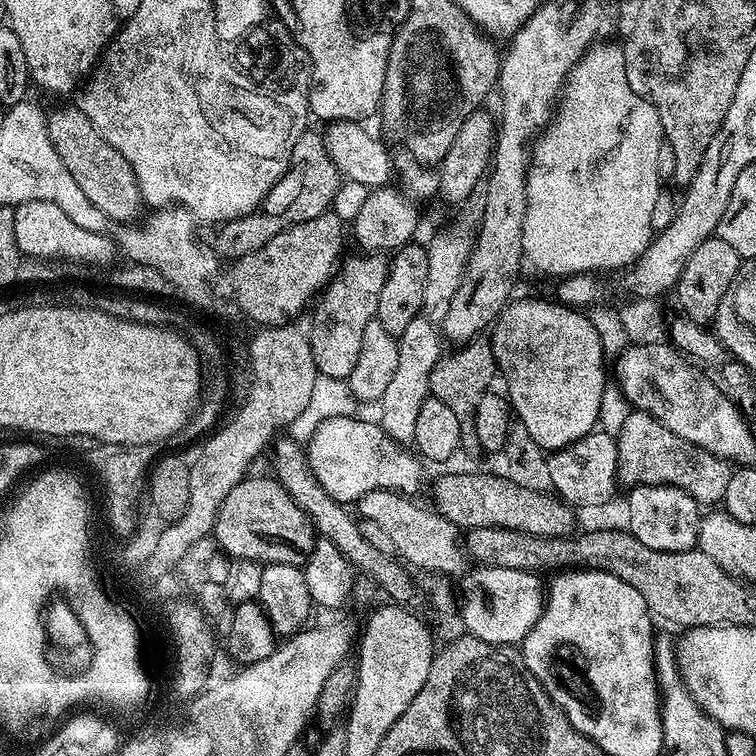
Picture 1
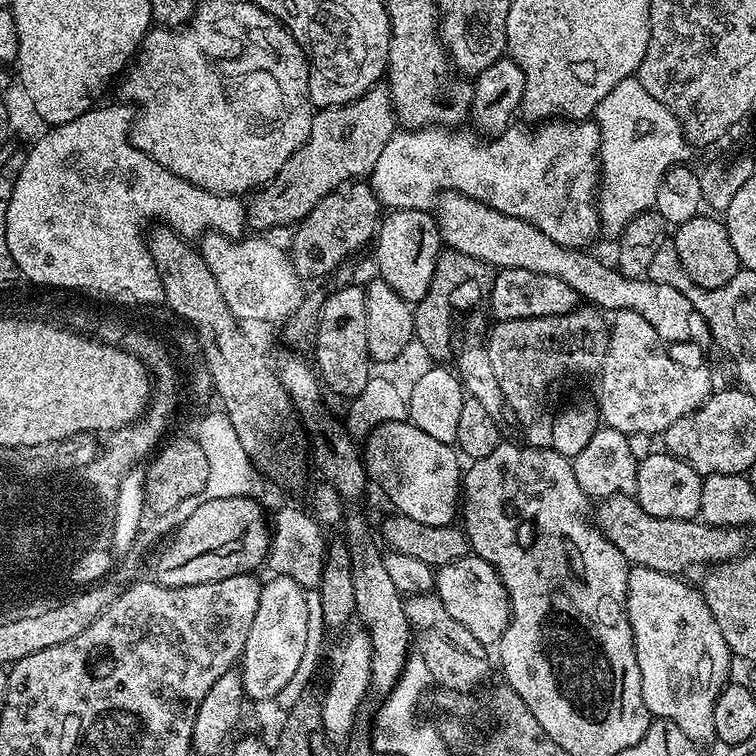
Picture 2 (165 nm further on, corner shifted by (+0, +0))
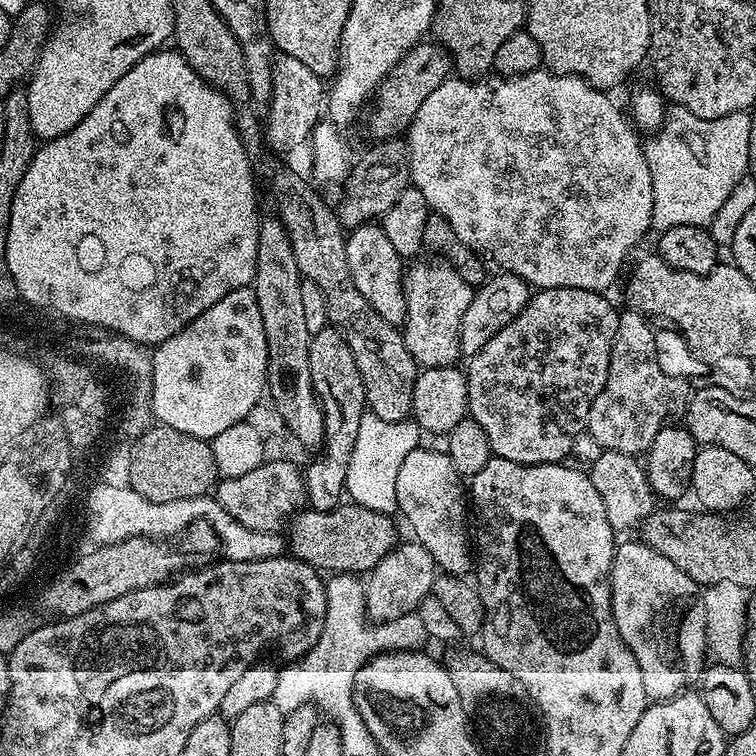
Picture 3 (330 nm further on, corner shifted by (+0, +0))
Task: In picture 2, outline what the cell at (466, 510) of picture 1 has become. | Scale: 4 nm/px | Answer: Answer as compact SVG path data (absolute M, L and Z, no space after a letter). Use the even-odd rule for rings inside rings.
M635 495L630 496L606 496L599 501L594 515L594 523L600 532L611 544L618 546L618 550L628 559L629 565L638 568L649 568L659 572L673 574L685 574L691 568L707 569L714 564L724 564L727 560L734 560L745 555L744 536L742 528L715 528L709 524L694 520L674 520L672 518L654 518L642 510Z

